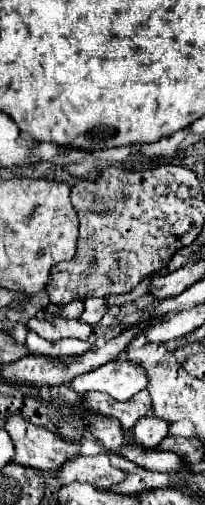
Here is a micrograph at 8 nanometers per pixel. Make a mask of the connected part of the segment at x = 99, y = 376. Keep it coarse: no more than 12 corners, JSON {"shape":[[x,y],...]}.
{"shape":[[129,361],[105,363],[75,377],[77,393],[101,391],[127,401],[147,375]]}

